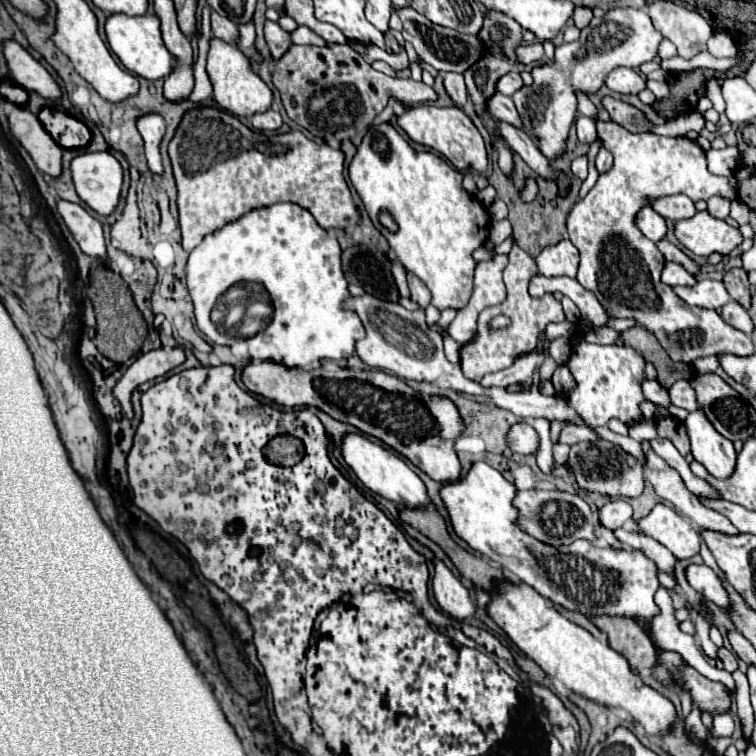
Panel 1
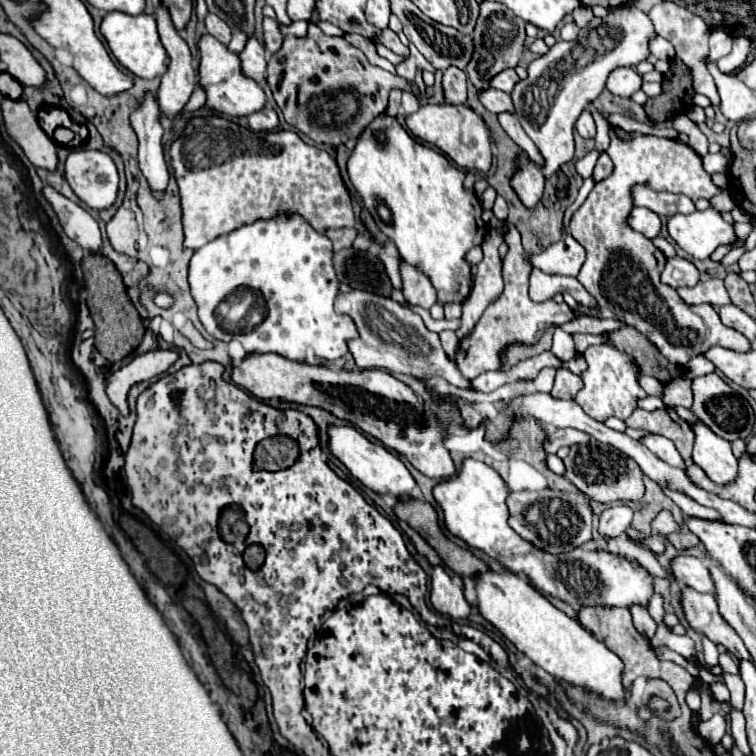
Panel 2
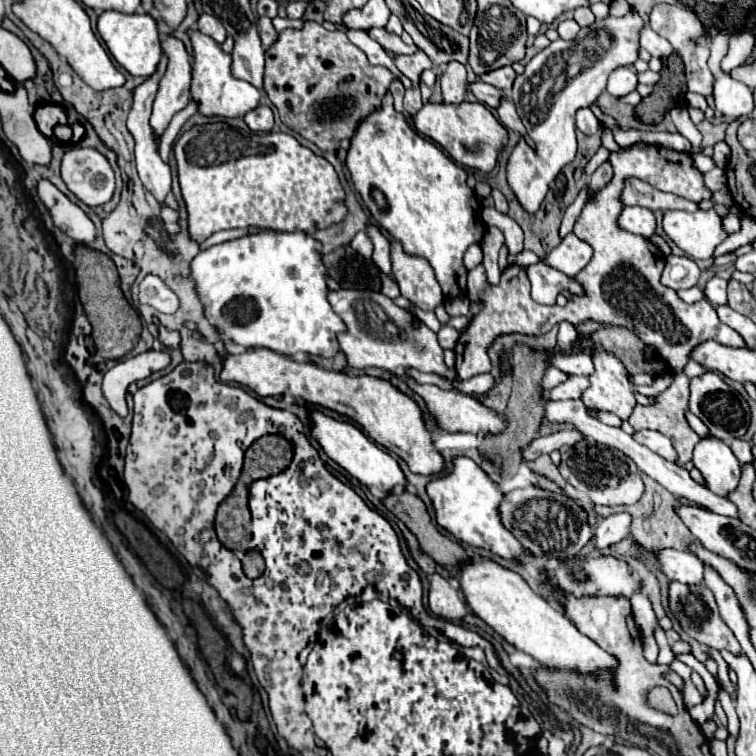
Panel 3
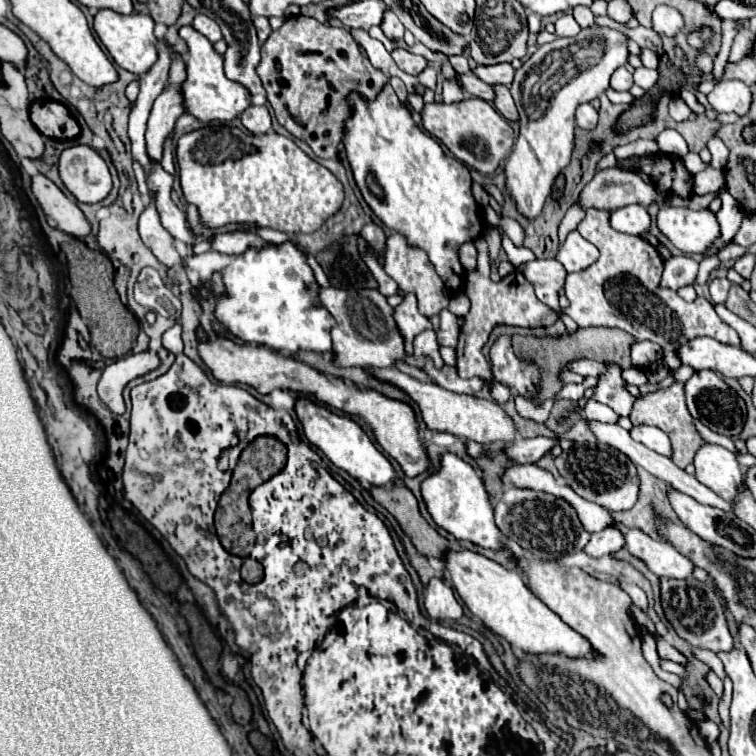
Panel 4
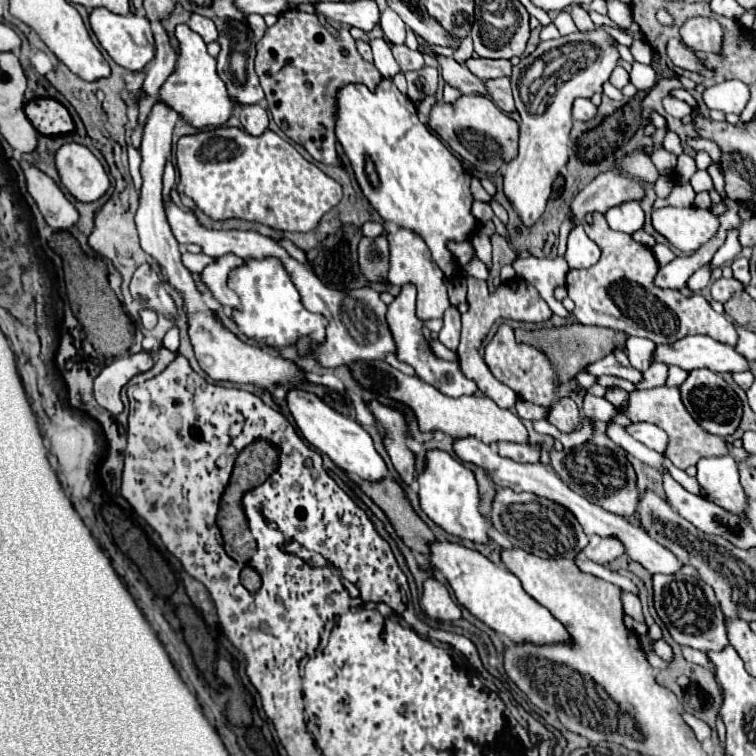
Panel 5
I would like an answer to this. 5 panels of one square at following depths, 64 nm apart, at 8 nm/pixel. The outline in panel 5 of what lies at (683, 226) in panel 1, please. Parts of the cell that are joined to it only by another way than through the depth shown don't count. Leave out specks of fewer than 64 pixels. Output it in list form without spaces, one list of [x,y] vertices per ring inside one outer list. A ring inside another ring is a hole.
[[[658,208],[652,212],[652,224],[670,244],[684,254],[696,252],[718,232],[718,218],[700,208]]]

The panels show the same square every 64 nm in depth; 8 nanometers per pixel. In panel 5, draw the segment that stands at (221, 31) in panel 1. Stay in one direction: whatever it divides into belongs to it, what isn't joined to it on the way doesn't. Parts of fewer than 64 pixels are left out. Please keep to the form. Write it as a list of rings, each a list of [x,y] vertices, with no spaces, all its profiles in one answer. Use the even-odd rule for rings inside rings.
[[[192,14],[192,18],[190,18],[188,26],[190,26],[194,32],[198,32],[206,42],[214,42],[214,40],[218,40],[218,30],[216,30],[214,22],[212,22],[212,20],[208,20],[206,16]]]

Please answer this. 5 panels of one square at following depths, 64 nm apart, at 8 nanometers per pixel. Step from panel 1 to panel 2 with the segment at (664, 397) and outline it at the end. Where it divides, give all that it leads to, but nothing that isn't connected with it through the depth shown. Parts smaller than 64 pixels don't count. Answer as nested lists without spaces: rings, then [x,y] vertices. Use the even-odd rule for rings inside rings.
[[[640,376],[640,386],[644,388],[644,392],[648,394],[648,396],[658,396],[658,398],[662,398],[662,394],[664,394],[664,386],[654,378],[654,376]]]

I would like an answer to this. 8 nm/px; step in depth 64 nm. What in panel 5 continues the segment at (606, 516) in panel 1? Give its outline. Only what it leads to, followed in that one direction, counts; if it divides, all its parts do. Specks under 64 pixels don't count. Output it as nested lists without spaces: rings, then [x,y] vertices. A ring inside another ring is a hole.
[[[592,536],[588,546],[584,548],[584,554],[598,564],[604,562],[612,562],[614,558],[618,558],[620,554],[624,554],[624,544],[618,538],[602,538],[602,536]]]

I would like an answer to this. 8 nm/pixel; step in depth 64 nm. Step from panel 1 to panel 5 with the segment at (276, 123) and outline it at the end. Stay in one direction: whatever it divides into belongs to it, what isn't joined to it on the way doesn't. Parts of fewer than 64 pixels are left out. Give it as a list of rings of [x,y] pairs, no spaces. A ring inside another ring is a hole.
[[[258,104],[244,106],[240,112],[240,122],[248,134],[260,136],[264,130],[268,130],[268,112]]]

